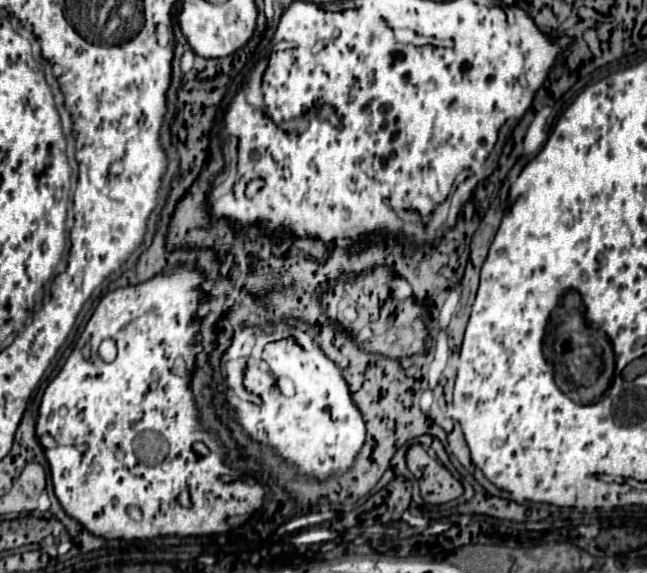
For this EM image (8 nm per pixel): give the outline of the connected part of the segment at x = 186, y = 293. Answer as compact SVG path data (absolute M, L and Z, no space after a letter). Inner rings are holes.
M183 265L169 275L157 275L141 285L107 293L99 301L67 363L41 397L35 431L37 435L49 433L57 443L55 449L45 453L55 495L65 513L97 537L153 539L165 535L225 533L231 527L241 525L259 505L259 493L255 487L243 483L239 471L231 471L223 465L223 449L213 433L203 433L197 411L193 411L189 383L193 357L201 348L202 333L198 328L191 330L189 327L189 313L197 311L207 296L207 293L199 291L199 285L201 275L189 265ZM107 337L117 341L119 359L113 363L103 363L97 357L99 343ZM87 339L90 339L89 351L85 351ZM195 441L203 441L209 447L207 457L197 457L193 453ZM185 489L189 489L191 497L189 509L185 509L179 501L179 495ZM129 505L137 505L143 511L141 521L133 521L127 515L125 509Z

